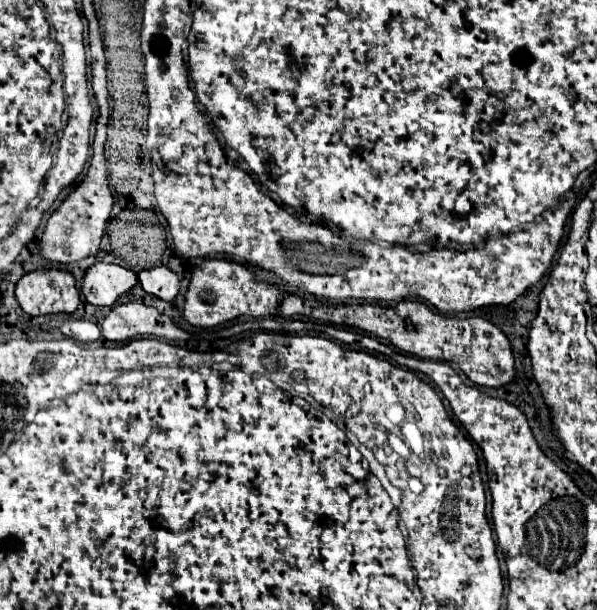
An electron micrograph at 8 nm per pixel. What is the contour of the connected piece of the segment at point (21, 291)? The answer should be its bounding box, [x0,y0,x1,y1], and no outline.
[16,268,80,316]

